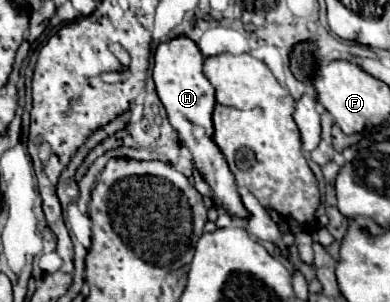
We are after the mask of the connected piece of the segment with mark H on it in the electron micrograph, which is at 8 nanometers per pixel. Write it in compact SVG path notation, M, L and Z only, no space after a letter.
M177 36L169 42L161 42L155 50L155 66L153 66L153 80L157 94L167 110L171 126L177 130L179 140L191 150L195 166L203 172L205 180L213 188L213 194L217 202L237 218L245 218L247 212L241 204L235 178L219 152L217 144L213 142L213 122L211 122L211 112L215 106L215 90L211 82L203 74L203 54L197 48L197 44L189 36Z

